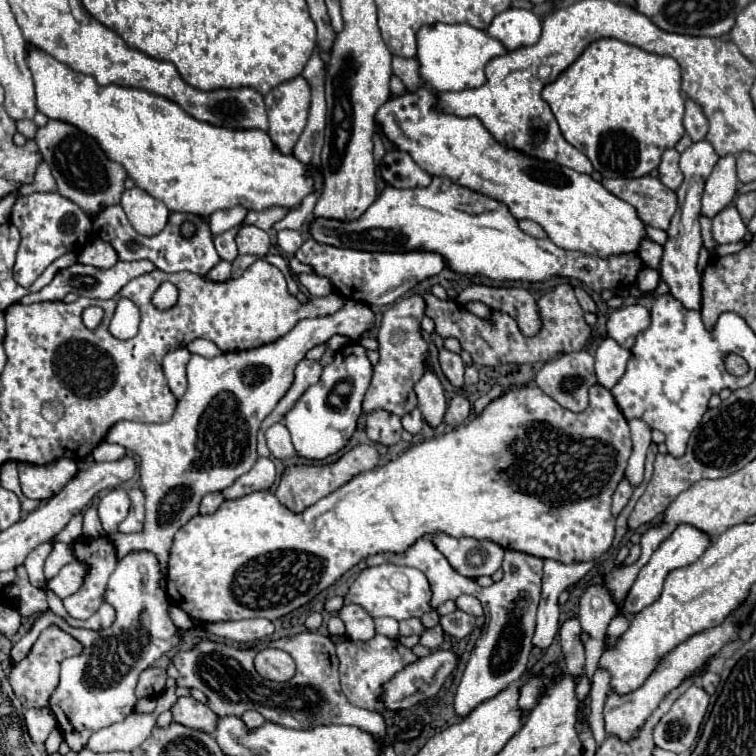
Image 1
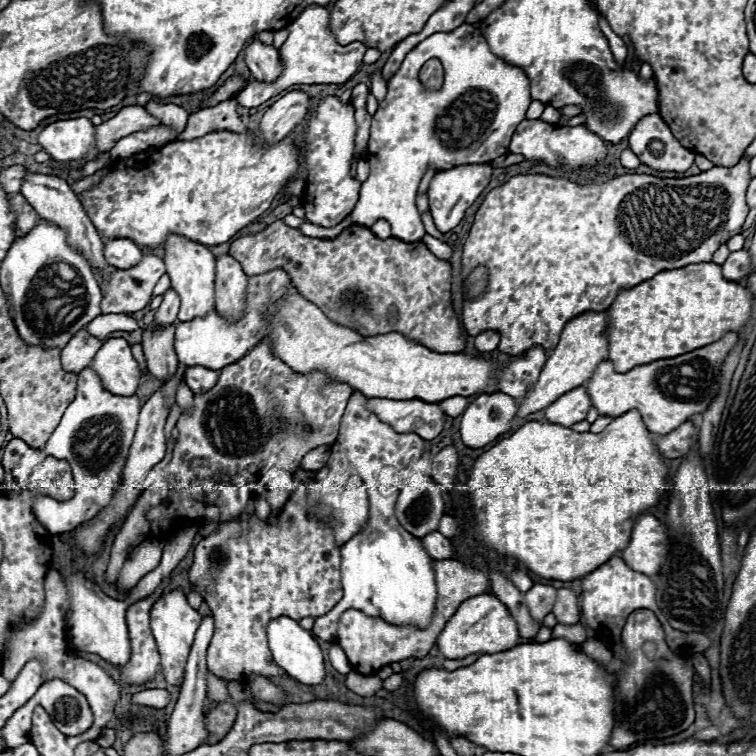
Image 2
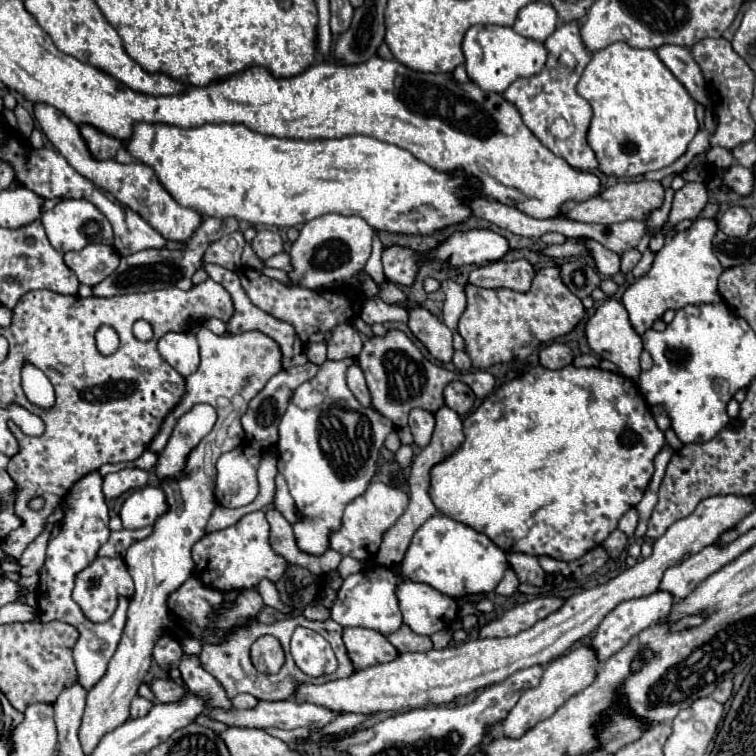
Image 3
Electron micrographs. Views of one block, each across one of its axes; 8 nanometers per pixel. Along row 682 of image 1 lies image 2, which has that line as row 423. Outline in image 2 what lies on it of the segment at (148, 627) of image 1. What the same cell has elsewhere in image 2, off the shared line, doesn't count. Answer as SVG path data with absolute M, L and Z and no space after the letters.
M86 368L78 374L78 388L76 398L66 408L60 424L44 444L44 448L30 448L24 440L14 438L6 444L4 450L18 450L18 454L10 452L2 460L2 466L6 470L6 488L8 490L22 490L22 486L14 486L12 482L18 482L18 478L28 476L28 470L34 470L46 456L56 456L60 460L70 462L72 476L76 482L76 494L66 500L58 502L54 498L44 500L44 496L38 496L32 500L32 512L36 520L50 532L50 534L62 534L70 532L82 522L94 518L104 504L108 504L114 496L114 488L120 482L122 466L126 462L126 456L130 452L130 444L134 438L136 422L140 412L140 400L138 396L114 396L102 388L100 378L94 374L92 368Z

